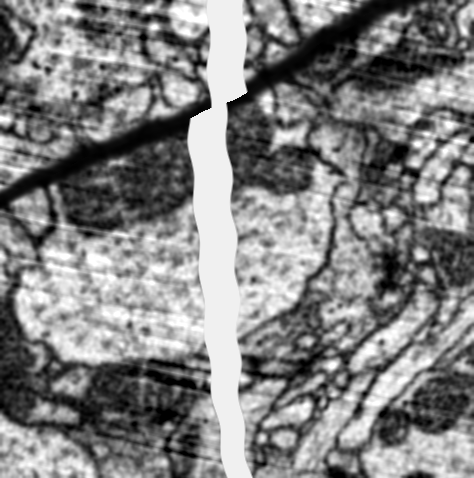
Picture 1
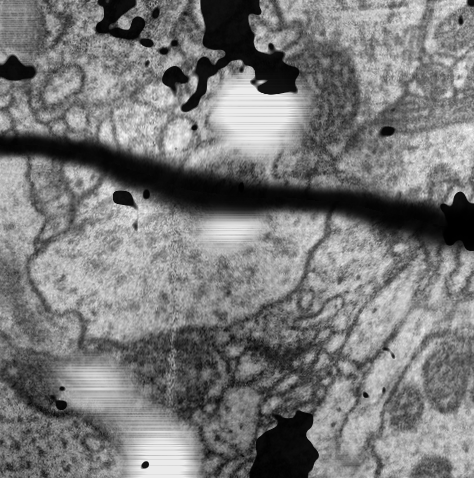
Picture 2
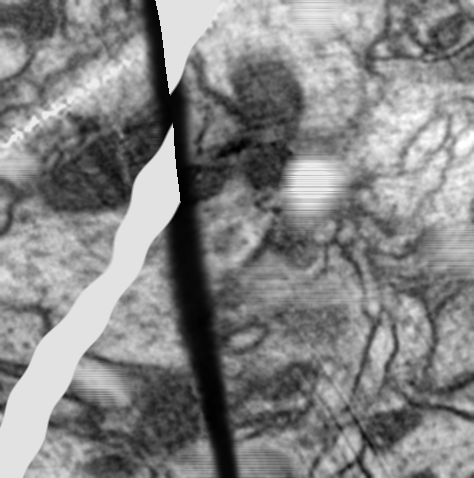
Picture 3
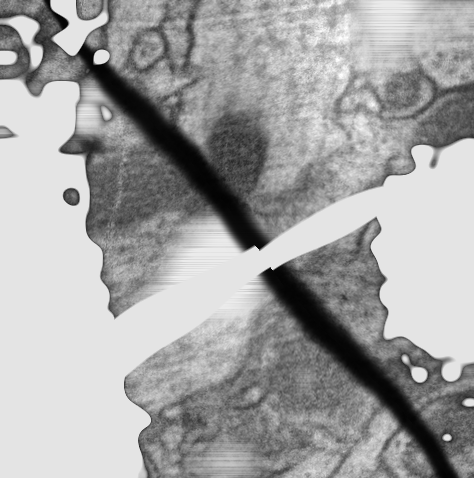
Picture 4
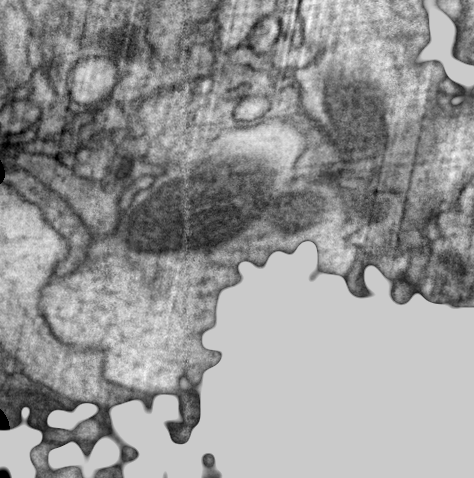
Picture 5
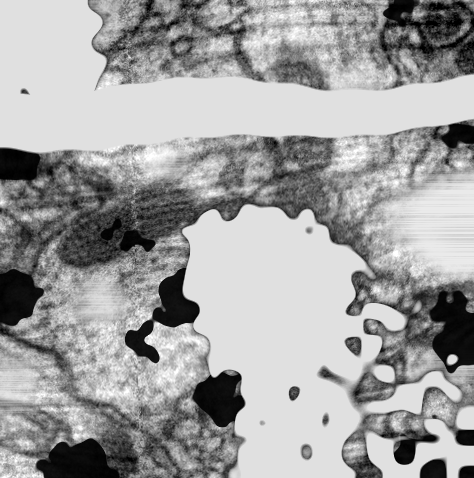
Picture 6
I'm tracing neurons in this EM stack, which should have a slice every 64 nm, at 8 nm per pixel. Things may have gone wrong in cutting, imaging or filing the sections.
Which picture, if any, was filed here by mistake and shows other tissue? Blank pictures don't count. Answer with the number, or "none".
none

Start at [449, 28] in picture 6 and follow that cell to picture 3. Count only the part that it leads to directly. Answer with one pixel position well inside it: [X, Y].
[443, 26]

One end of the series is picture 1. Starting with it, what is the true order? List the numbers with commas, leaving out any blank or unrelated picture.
1, 2, 5, 3, 4, 6

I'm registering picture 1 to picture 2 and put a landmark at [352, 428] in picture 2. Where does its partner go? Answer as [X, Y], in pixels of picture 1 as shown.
[343, 446]

